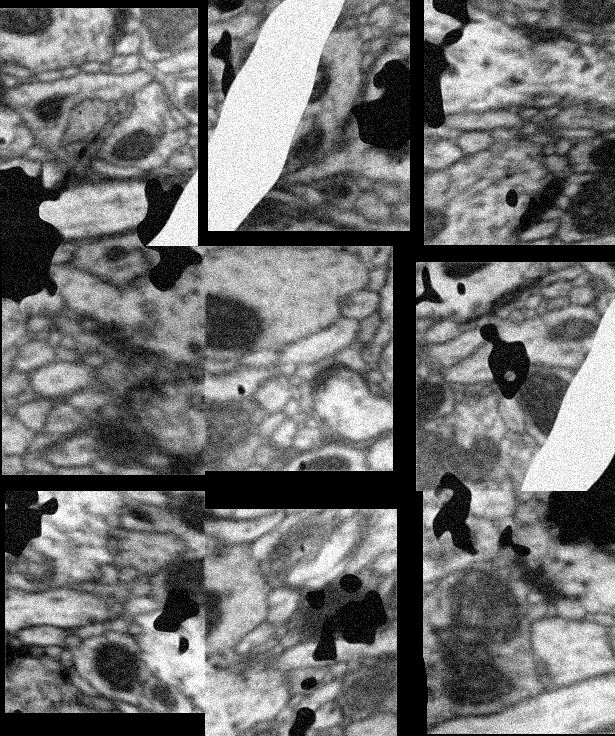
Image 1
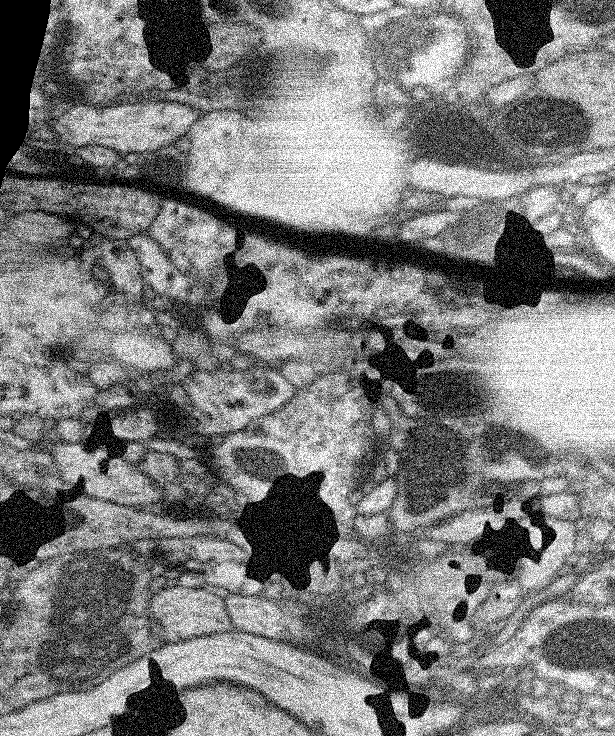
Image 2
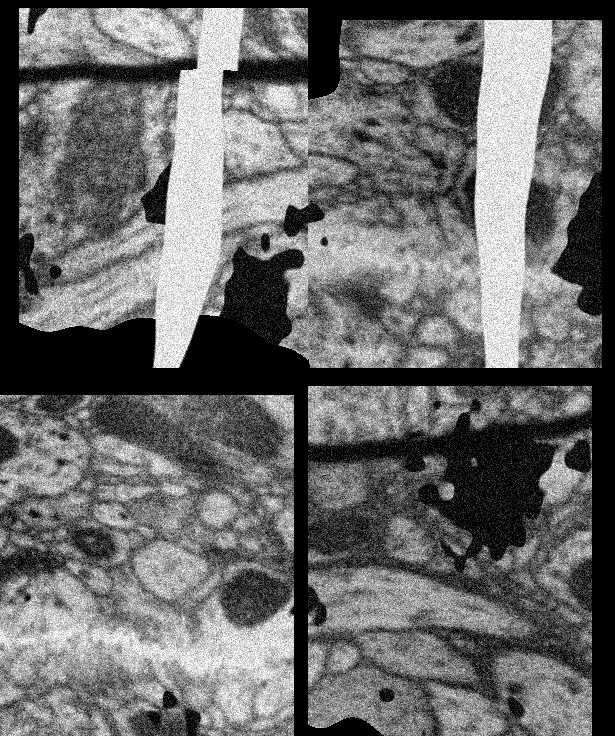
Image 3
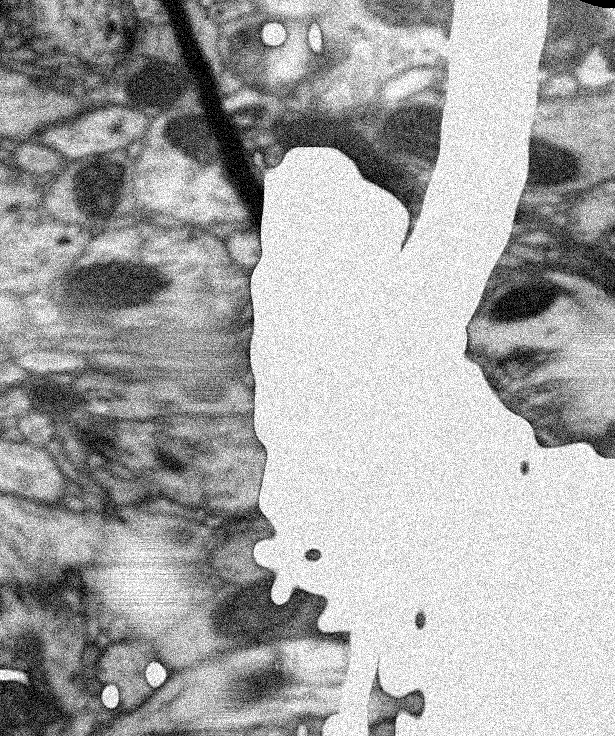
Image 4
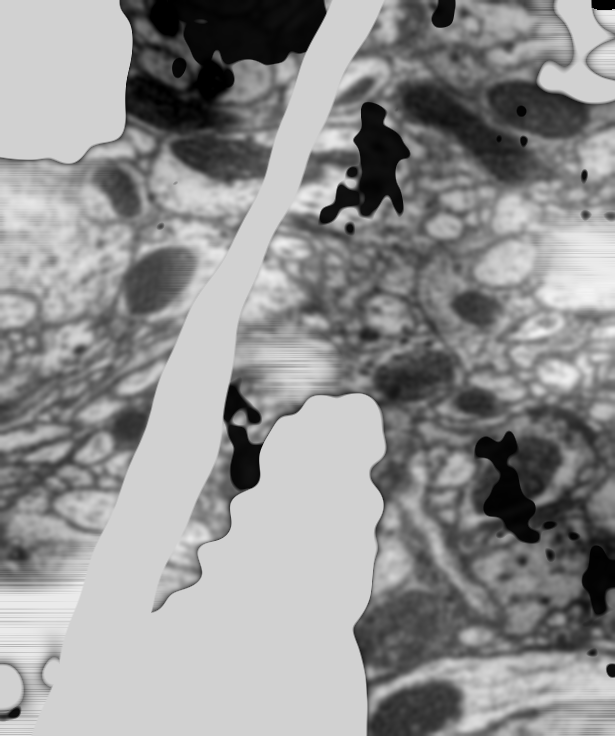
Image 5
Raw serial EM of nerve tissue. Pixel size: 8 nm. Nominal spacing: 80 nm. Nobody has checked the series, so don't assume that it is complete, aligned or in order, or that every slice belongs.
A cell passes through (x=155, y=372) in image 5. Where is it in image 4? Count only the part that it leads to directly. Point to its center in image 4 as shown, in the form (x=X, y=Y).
(x=45, y=361)

